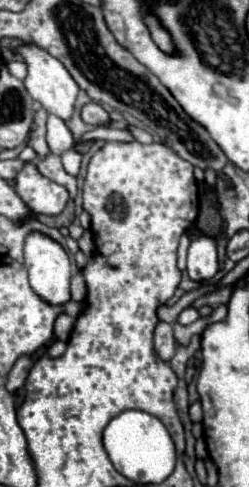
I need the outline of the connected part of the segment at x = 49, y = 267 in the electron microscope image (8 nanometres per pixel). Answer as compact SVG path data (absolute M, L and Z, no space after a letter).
M34 231L26 237L24 265L34 293L50 305L70 301L70 259L62 245Z

